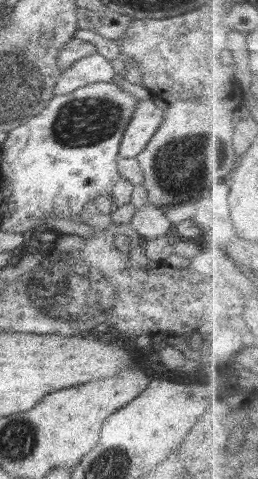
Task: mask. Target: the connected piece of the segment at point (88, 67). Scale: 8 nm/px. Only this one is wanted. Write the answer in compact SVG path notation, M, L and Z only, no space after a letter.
M101 54L84 56L66 68L54 86L54 96L73 92L80 86L96 82L112 82L116 72L107 58Z

